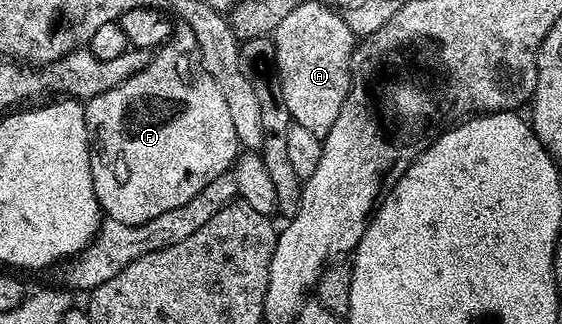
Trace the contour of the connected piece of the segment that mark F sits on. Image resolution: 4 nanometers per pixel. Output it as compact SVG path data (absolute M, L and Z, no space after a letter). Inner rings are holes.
M184 22L177 26L170 47L168 43L157 48L144 70L116 85L116 89L108 89L108 93L100 93L84 103L86 132L90 135L90 172L98 205L105 218L124 225L147 223L160 217L160 213L168 213L168 209L188 205L210 179L227 174L240 153L227 102L212 77L200 70L196 34ZM146 85L195 85L197 93L204 95L204 103L174 91L149 91Z

